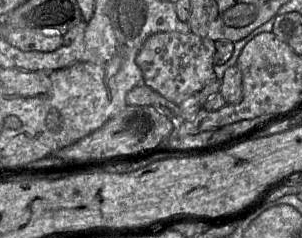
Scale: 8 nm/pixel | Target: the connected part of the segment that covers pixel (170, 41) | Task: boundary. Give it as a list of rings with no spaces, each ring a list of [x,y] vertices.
[[[191,31],[187,34],[179,32],[160,32],[151,35],[143,44],[136,57],[136,63],[142,71],[143,83],[154,91],[180,105],[190,96],[199,93],[210,81],[216,79],[213,56],[215,41],[200,37]]]

